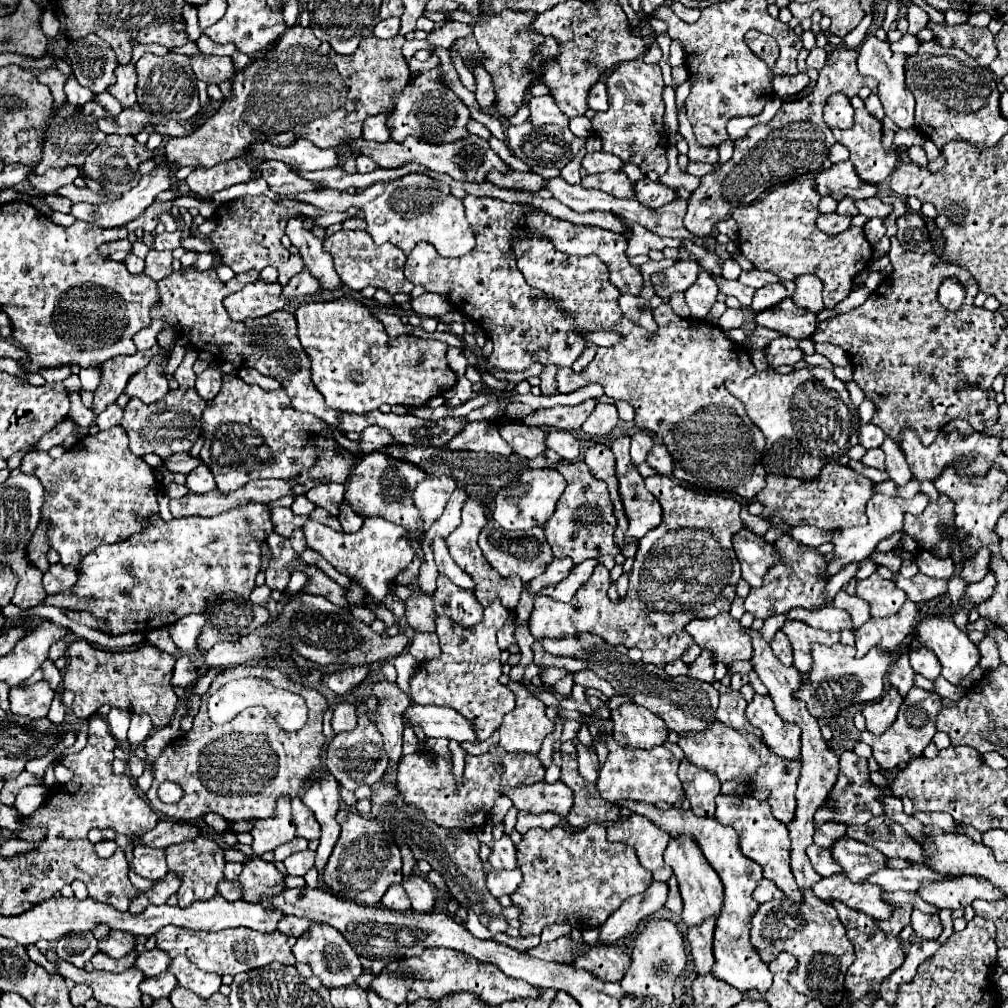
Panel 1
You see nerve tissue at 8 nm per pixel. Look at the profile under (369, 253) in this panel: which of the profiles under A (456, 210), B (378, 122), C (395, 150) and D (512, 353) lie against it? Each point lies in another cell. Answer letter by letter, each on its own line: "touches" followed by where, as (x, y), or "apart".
A: touches (386, 241)
B: apart
C: apart
D: touches (404, 274)

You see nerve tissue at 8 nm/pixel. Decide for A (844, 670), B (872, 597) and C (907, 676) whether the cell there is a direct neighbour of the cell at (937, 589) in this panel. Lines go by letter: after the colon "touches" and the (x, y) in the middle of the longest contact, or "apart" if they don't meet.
A: apart
B: touches (902, 590)
C: apart

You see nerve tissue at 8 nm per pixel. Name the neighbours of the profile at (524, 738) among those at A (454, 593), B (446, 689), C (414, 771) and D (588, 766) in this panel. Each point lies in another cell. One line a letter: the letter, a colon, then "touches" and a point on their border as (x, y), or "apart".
A: apart
B: touches (511, 709)
C: touches (515, 752)
D: apart

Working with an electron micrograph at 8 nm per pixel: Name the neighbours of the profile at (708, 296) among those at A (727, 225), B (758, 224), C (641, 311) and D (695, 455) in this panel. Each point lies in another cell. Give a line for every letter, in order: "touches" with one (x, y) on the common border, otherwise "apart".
A: apart
B: apart
C: apart
D: touches (697, 317)

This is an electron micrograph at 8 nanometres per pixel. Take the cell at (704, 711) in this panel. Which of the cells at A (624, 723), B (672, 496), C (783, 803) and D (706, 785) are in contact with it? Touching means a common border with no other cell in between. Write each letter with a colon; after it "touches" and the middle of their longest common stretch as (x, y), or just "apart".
A: touches (652, 713)
B: touches (576, 636)
C: touches (697, 730)
D: apart

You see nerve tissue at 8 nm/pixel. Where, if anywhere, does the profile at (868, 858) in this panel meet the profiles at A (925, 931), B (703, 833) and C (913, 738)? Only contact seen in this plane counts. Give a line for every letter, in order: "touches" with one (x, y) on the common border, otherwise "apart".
A: apart
B: apart
C: apart

